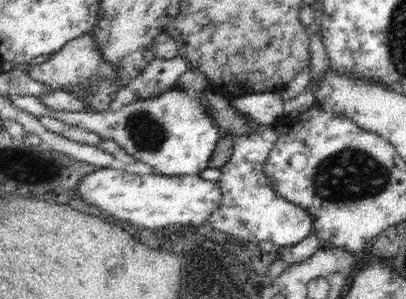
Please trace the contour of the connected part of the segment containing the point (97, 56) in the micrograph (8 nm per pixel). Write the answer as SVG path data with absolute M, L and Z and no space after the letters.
M89 34L76 37L73 41L68 41L57 53L51 54L50 57L41 64L24 65L25 70L31 78L53 87L55 90L62 89L66 86L77 84L91 83L91 81L103 81L103 79L113 79L119 73L119 66L111 66L103 54L101 48L97 44L97 38Z

